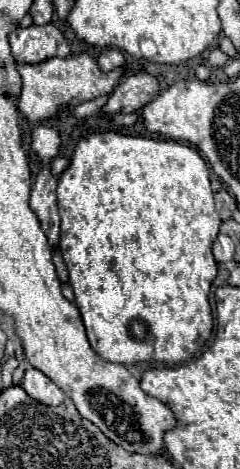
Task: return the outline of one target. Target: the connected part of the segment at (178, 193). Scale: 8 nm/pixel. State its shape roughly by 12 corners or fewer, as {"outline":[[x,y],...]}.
{"outline":[[81,138],[59,250],[91,348],[179,364],[213,330],[209,168]]}

